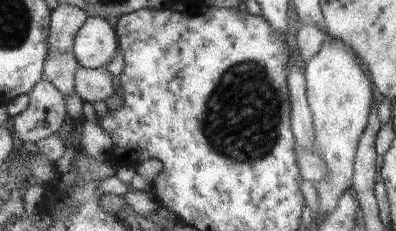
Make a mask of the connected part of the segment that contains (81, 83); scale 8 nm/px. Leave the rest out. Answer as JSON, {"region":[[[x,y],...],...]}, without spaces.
{"region":[[[80,66],[76,70],[76,92],[85,102],[105,102],[119,93],[116,76],[108,68],[86,68]]]}

